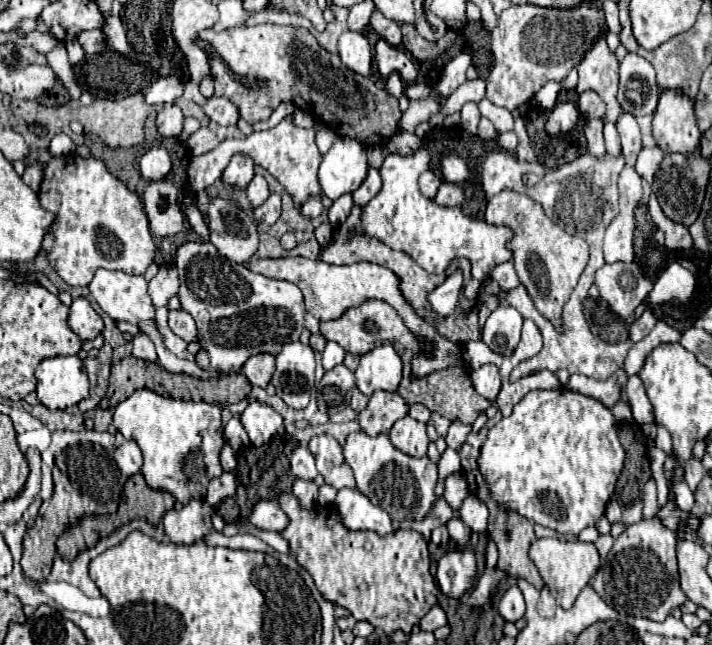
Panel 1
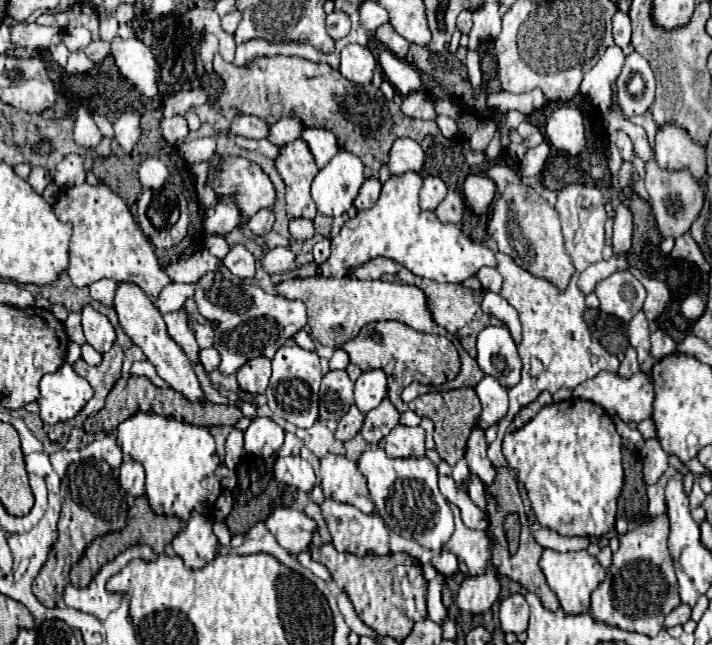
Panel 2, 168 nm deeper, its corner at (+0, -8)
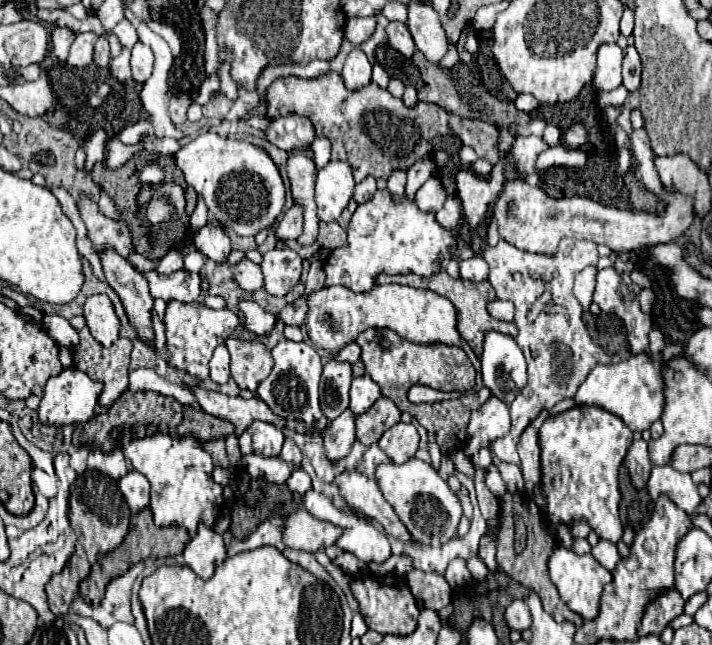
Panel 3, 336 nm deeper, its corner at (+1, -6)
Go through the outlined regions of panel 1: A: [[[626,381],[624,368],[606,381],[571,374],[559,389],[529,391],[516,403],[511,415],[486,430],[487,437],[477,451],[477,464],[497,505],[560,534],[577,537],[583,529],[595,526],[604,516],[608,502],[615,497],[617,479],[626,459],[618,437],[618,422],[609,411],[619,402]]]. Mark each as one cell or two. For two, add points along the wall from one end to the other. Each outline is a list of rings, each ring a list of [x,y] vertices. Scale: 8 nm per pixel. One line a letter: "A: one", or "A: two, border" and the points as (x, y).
A: two, border (563, 386), (596, 398), (608, 408)

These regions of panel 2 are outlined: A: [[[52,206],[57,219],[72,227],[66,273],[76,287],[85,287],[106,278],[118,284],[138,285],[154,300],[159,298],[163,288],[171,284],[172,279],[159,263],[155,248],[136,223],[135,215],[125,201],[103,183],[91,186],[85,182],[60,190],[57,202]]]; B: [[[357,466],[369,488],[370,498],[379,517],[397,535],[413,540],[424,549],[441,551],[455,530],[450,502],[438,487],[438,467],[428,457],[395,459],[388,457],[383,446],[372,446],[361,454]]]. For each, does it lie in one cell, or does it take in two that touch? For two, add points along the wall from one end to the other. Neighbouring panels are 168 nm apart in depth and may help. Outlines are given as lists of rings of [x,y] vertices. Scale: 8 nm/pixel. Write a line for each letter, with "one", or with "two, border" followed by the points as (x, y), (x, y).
A: one
B: one

